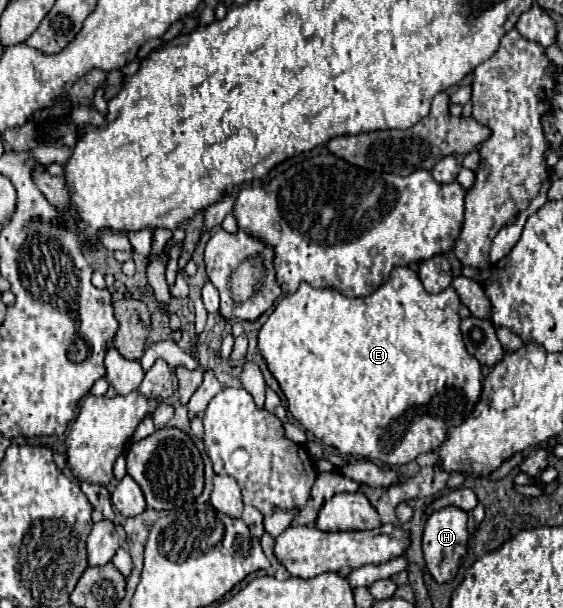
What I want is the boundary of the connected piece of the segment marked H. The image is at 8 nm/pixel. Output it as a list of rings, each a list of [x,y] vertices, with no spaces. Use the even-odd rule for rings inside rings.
[[[445,506],[441,510],[435,510],[427,524],[425,524],[425,532],[423,532],[423,554],[425,554],[425,562],[427,562],[427,570],[431,572],[431,576],[439,582],[445,584],[449,582],[461,564],[461,558],[467,554],[467,542],[469,542],[469,530],[467,530],[467,512],[457,508],[457,506]]]

